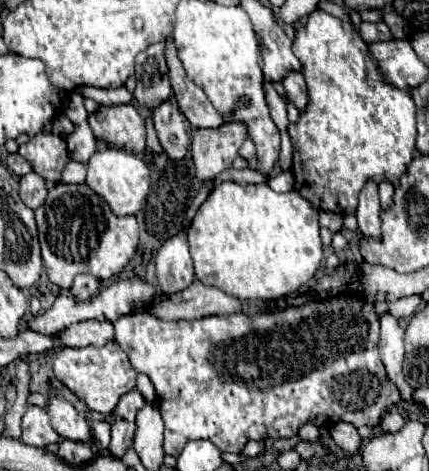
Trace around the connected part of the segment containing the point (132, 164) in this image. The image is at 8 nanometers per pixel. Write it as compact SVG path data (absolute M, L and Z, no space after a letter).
M105 148L95 152L87 164L87 186L95 190L117 216L137 214L146 203L151 191L150 169L141 156L135 156L127 150Z

